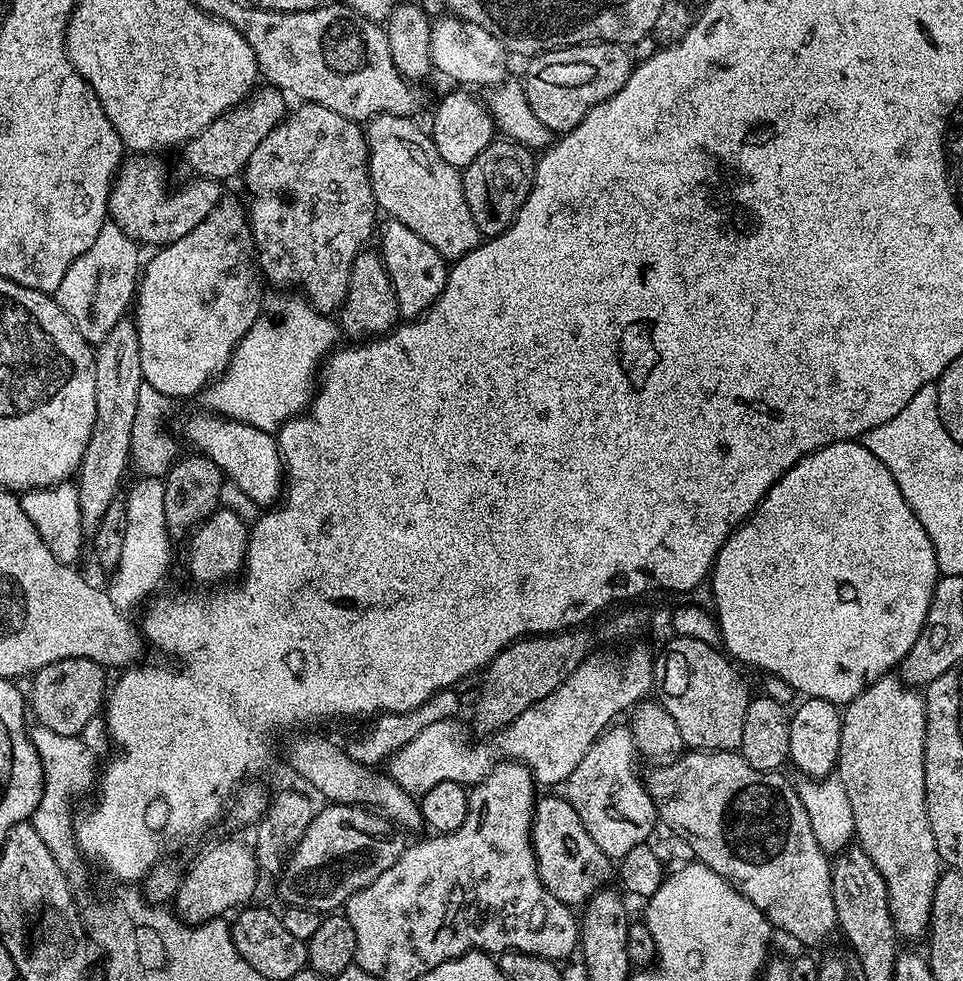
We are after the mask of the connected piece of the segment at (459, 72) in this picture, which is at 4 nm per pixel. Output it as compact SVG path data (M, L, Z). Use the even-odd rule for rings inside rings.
M445 16L433 23L431 30L431 60L433 69L462 86L478 84L493 88L507 79L508 52L500 40L482 26L466 22L460 17Z

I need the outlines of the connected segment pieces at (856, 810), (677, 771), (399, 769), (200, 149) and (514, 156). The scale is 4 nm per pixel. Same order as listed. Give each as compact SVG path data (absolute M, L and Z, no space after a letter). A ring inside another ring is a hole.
M889 674L881 680L874 681L862 694L855 696L846 705L840 722L840 758L838 761L838 779L846 790L846 798L850 798L850 810L854 814L854 840L861 850L874 862L878 874L886 882L888 891L888 905L892 915L892 925L896 927L897 937L908 940L923 941L928 934L928 925L932 923L932 903L934 890L940 881L942 861L938 854L938 846L934 842L934 830L930 830L930 818L926 810L926 790L924 789L924 747L926 746L926 710L924 709L923 695L915 687L909 686L900 679L899 675Z
M688 750L654 768L656 769L649 776L646 776L646 787L656 807L659 823L668 826L674 836L680 836L686 842L690 842L696 860L706 865L710 870L717 872L722 879L735 886L751 904L758 906L758 910L768 919L769 925L773 929L781 928L782 931L789 932L794 939L801 940L804 944L816 944L823 936L828 936L832 931L834 933L837 931L836 911L834 910L834 898L832 897L832 864L829 855L818 846L818 838L814 838L814 830L810 826L806 806L802 806L800 801L800 793L794 787L794 784L792 788L791 782L786 777L780 776L784 774L779 771L763 772L762 770L754 770L754 766L746 763L744 757L735 751Z
M451 718L436 721L414 737L401 749L386 760L387 775L392 777L402 790L413 794L423 794L430 786L438 786L438 782L458 782L465 786L475 786L490 767L488 752L484 748L471 748L468 745L469 729L459 724L459 719Z
M271 84L264 86L264 88L257 87L251 95L224 112L219 118L212 120L210 126L187 141L184 150L195 175L222 182L224 178L234 175L237 177L243 173L254 150L261 144L266 134L276 128L288 110L285 93Z
M496 138L486 146L486 150L482 150L482 154L478 154L478 158L474 158L474 162L470 162L468 168L463 169L462 175L464 177L466 206L470 206L470 215L474 217L481 237L491 238L506 231L516 220L520 207L524 205L532 185L536 183L536 160L533 153L523 144L517 144L515 140L507 138Z

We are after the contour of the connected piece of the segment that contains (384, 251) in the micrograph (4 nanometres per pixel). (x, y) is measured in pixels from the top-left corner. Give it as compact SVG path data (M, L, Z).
M389 219L387 223L388 225L384 229L381 227L378 232L378 238L380 234L378 255L383 261L396 295L397 313L405 321L414 320L423 316L440 297L448 281L450 268L444 257L438 254L438 250L434 250L430 242L418 238L418 234L410 230L410 226L402 226L402 222L394 219Z

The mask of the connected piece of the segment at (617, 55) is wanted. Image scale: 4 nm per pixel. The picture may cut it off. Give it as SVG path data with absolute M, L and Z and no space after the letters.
M579 44L578 46L570 46L569 48L554 48L550 52L543 52L541 56L533 56L527 61L528 69L522 77L522 87L524 96L528 99L528 105L542 126L548 128L549 133L563 134L574 130L582 122L582 118L586 118L586 114L590 114L590 110L594 110L594 106L598 106L602 102L606 102L614 94L618 94L618 90L622 90L622 86L626 86L626 82L630 78L634 67L634 59L627 47L622 44Z

